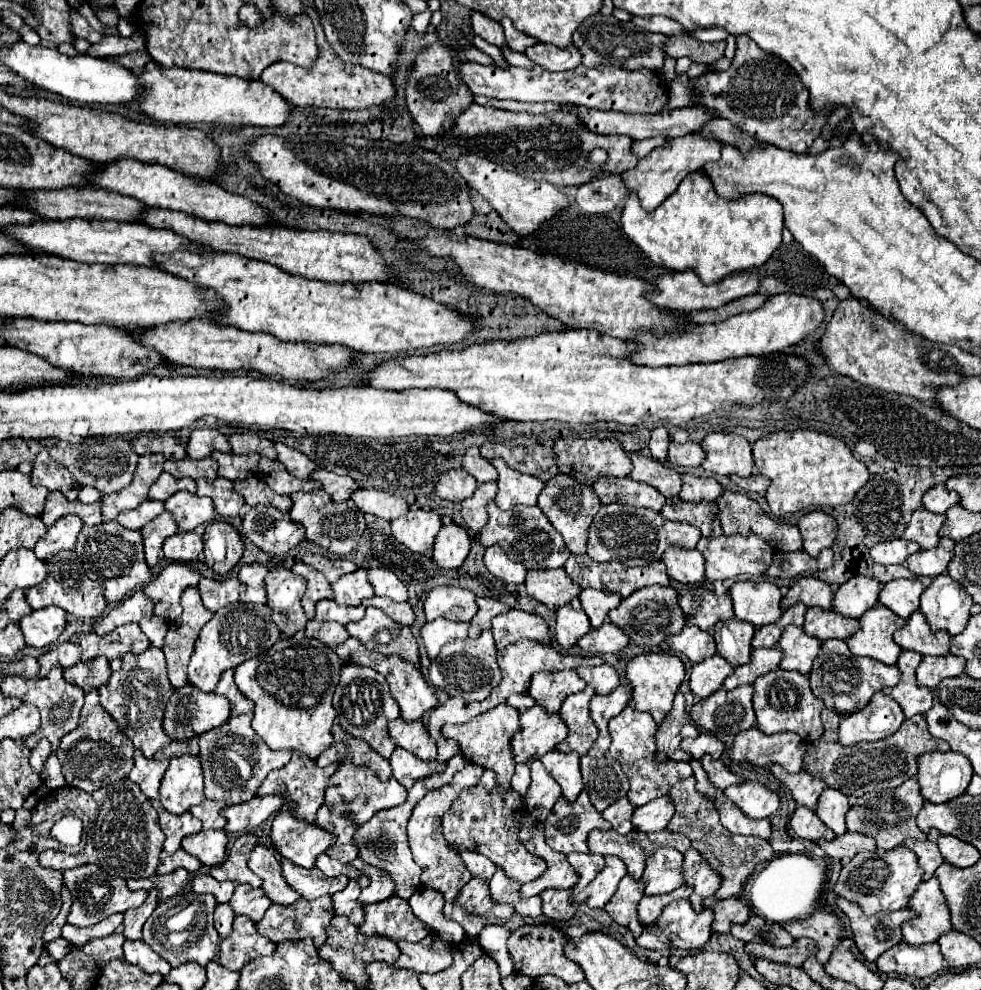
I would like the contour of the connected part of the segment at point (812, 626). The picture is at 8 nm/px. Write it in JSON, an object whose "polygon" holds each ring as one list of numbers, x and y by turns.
{"polygon":[[808,608,804,630,820,640,828,638,850,638,858,630,858,620,848,616,838,616,838,612,824,608]]}

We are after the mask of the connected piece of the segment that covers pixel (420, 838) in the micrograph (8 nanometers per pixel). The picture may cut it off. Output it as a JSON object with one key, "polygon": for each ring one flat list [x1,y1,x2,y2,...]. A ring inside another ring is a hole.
{"polygon":[[466,764,464,770,456,772,452,782,438,788,438,790,430,790,412,810,412,816,410,816,410,822,408,822,408,840,410,840,410,848,412,848,412,854,414,854,414,860,418,862,418,866,422,868,422,876,420,876,420,882,428,888,434,888,438,890,446,904,444,904,444,914,452,920,456,920,466,932,470,932,470,936,478,936,480,930,484,928,484,920,482,918,470,918,470,914,466,914,466,910,456,902,456,896,458,892,462,890,462,886,472,878,468,868,462,864,462,858,450,848,450,844,446,844,444,836,442,836,442,816,450,810,450,804,458,798,458,794,468,788,468,786,474,786,478,784,480,776,482,776,484,768,478,768,476,764]]}

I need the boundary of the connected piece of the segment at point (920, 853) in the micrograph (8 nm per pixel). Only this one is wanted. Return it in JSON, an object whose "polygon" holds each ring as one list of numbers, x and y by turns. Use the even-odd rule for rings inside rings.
{"polygon":[[930,830,926,834,926,840,914,840,914,838,908,838,906,840,906,846,916,854,916,860,918,860,918,866,924,870,922,874,922,880,930,880,936,872,936,868,944,862,940,850,938,850,938,844,936,844,936,838,940,836,938,830]]}

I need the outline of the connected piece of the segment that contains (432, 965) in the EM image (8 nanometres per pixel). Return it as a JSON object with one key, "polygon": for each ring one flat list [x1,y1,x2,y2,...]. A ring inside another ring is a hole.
{"polygon":[[436,934,426,936,420,942,398,942,400,946,400,956,394,962,394,968,410,968,414,972,426,972,426,974,436,974,442,972,452,964,452,952,450,944,438,938]]}

